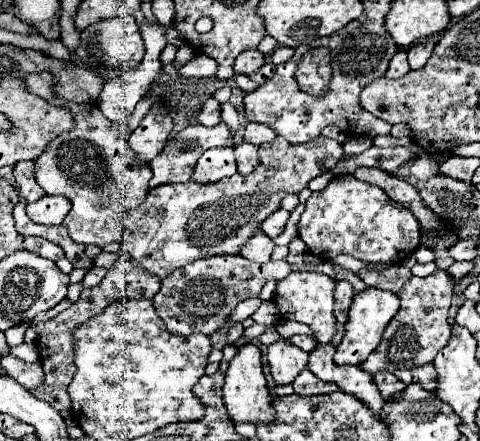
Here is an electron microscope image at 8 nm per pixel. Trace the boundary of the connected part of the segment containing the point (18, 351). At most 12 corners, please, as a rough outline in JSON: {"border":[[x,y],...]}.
{"border":[[32,343],[12,347],[10,355],[38,363],[40,355]]}

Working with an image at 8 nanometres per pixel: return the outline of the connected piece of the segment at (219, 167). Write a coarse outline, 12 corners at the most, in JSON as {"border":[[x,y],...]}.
{"border":[[234,147],[208,149],[194,179],[214,183],[236,173]]}

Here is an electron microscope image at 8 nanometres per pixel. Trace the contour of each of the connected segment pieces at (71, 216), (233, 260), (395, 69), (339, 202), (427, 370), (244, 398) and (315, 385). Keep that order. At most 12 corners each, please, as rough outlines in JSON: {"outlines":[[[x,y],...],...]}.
{"outlines":[[[26,85],[68,107],[74,129],[34,161],[38,185],[72,201],[76,243],[120,241],[146,201],[150,167],[100,113]],[[214,255],[162,279],[172,335],[214,335],[288,261]],[[398,51],[386,71],[388,79],[408,73],[406,51]],[[338,175],[298,223],[310,253],[400,263],[420,223],[380,187]],[[432,365],[416,367],[412,381],[428,391],[436,387]],[[238,347],[224,405],[234,423],[274,419],[260,349]],[[304,369],[292,383],[298,395],[338,391],[336,383],[316,379]]]}

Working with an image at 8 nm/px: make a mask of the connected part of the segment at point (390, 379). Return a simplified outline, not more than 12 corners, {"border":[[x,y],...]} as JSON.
{"border":[[386,371],[372,377],[388,401],[396,399],[406,385]]}

